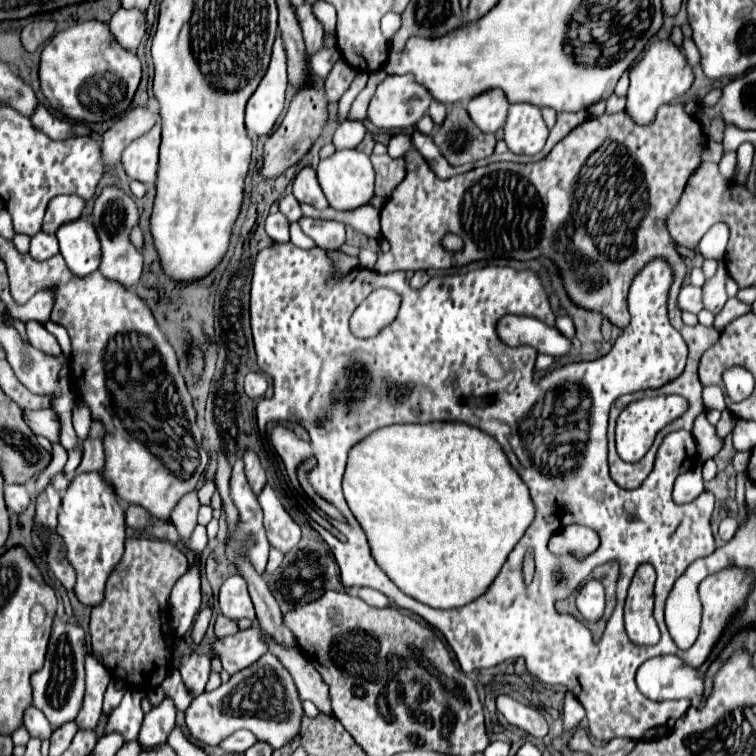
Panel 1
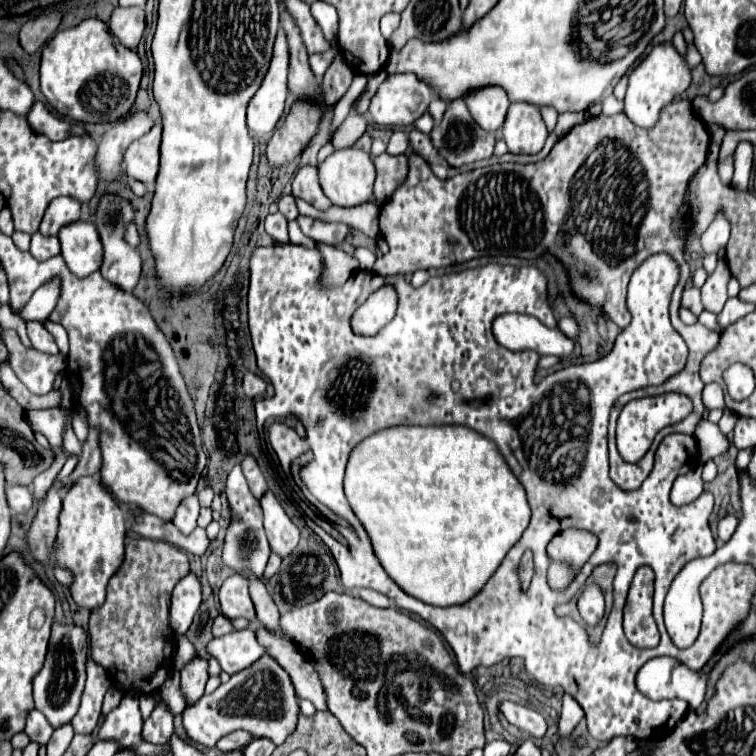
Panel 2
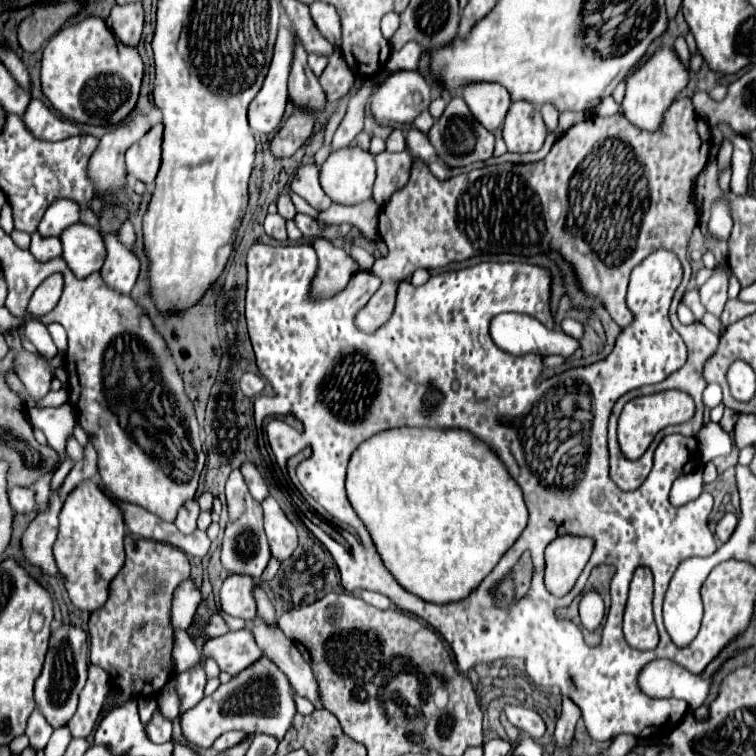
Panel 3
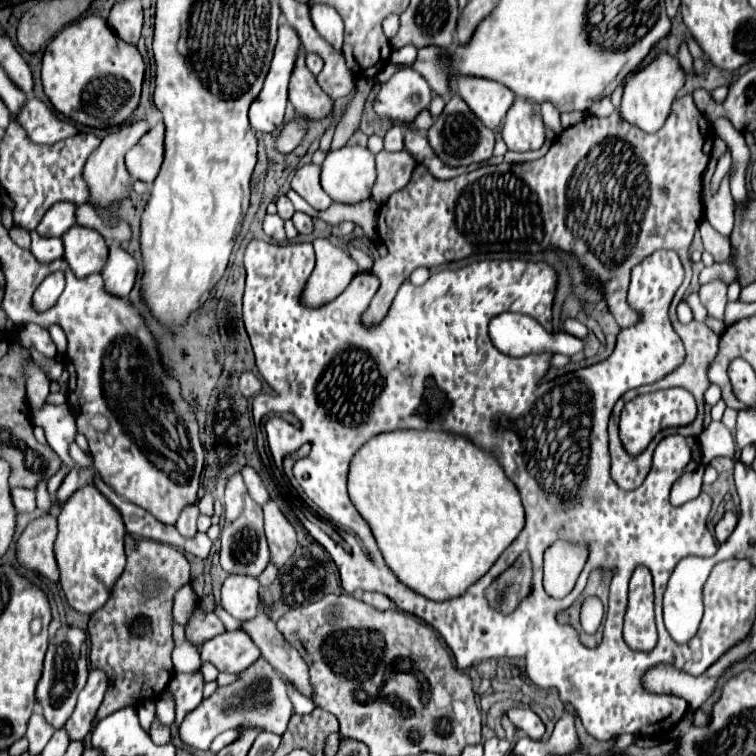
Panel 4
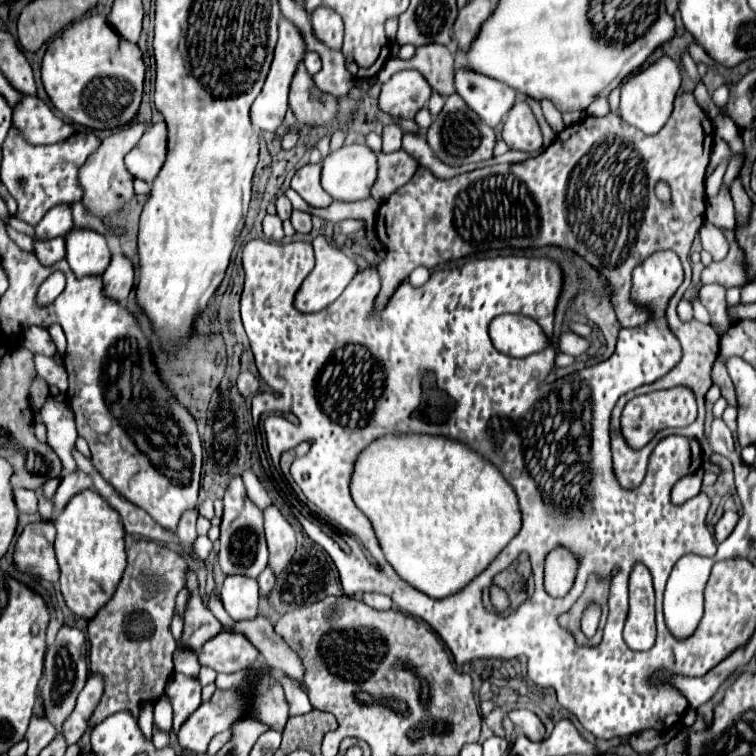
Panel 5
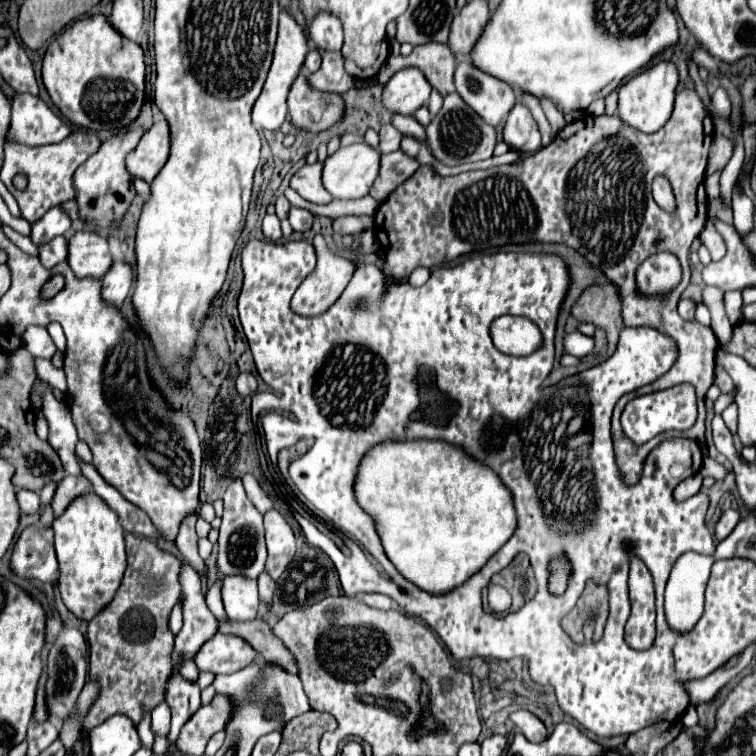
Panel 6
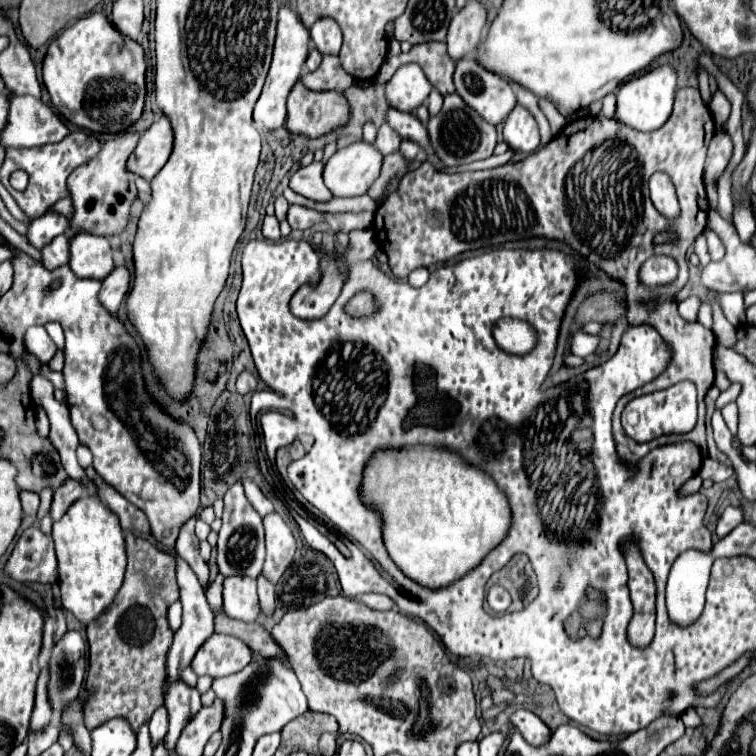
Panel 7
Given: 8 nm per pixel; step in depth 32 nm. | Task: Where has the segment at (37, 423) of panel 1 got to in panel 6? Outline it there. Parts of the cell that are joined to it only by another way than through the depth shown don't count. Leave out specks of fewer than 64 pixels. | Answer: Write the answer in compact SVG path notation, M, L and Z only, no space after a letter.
M38 382L36 388L40 392L44 392L44 406L42 406L42 414L48 422L48 442L50 446L56 450L56 454L62 460L62 466L68 474L76 474L80 472L78 464L76 464L76 454L74 454L74 446L78 442L76 436L76 426L72 422L72 414L66 402L56 400L52 396L52 388L44 382Z

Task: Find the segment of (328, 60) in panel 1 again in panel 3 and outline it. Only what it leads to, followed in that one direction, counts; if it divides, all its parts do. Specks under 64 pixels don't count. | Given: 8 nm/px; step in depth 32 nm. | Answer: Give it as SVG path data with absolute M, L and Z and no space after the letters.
M308 54L308 64L310 64L312 72L314 72L316 76L320 76L320 74L324 72L326 64L328 64L328 58L326 58L326 56L320 56L320 54Z

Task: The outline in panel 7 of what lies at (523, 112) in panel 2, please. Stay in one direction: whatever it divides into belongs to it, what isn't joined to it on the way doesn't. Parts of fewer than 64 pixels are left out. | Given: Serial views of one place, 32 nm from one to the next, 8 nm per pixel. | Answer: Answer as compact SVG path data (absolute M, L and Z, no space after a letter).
M520 104L514 106L514 110L508 114L504 122L504 142L514 152L530 154L540 146L540 134L538 124L534 116Z

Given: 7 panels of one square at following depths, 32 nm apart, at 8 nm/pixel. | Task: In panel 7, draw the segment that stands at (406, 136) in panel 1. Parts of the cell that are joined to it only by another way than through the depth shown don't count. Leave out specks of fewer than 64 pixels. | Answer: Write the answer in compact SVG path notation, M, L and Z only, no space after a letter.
M382 124L380 130L378 130L378 138L376 138L376 148L382 152L382 154L392 154L398 150L400 146L400 136L388 126L388 124Z

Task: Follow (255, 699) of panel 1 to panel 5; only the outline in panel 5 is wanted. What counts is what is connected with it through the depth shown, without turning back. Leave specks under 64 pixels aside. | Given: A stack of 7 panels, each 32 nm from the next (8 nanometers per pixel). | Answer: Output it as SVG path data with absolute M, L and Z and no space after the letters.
M256 660L250 666L250 670L254 670L250 674L256 674L256 678L248 678L248 680L254 680L254 682L248 682L246 690L244 690L244 686L234 688L234 690L216 690L214 696L208 702L202 702L200 708L196 708L196 712L192 712L192 716L186 718L186 722L182 724L182 728L178 732L178 740L180 740L184 750L188 750L188 752L206 752L210 740L218 732L230 730L236 724L236 720L240 720L244 716L252 716L252 714L262 724L266 724L270 730L276 730L276 732L284 730L284 726L288 722L288 716L290 716L290 708L288 708L288 702L284 698L282 684L272 676L270 666L264 664L262 660Z

